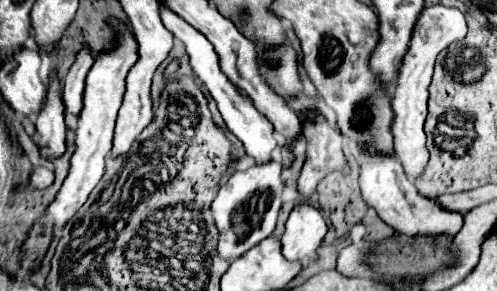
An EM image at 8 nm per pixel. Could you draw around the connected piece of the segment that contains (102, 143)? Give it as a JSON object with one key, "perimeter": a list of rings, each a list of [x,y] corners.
{"perimeter":[[[111,16],[107,20],[107,24],[113,30],[113,46],[97,52],[95,64],[91,66],[91,70],[87,74],[83,110],[79,114],[79,122],[77,122],[77,130],[75,130],[77,138],[75,138],[75,152],[71,156],[71,170],[69,170],[61,190],[57,192],[55,200],[49,204],[45,214],[29,230],[29,234],[21,246],[19,264],[29,272],[35,272],[39,268],[41,260],[45,258],[45,254],[55,238],[55,230],[63,230],[77,216],[81,206],[87,202],[89,192],[93,192],[93,188],[99,184],[99,180],[105,174],[105,160],[113,148],[113,132],[115,132],[117,112],[121,108],[121,100],[125,94],[125,78],[127,78],[127,72],[137,62],[137,40],[133,36],[133,30],[123,20],[117,20],[115,16]]]}

